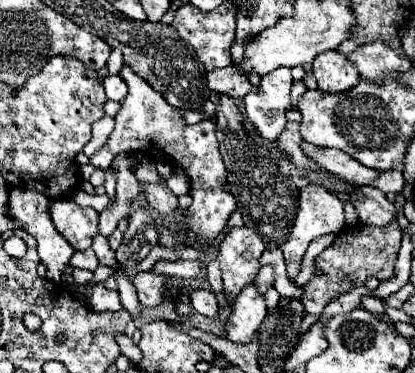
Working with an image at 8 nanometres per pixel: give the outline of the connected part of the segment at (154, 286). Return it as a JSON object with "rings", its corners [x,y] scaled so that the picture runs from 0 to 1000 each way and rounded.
{"rings":[[[361,727],[352,732],[333,732],[323,743],[313,743],[328,780],[333,780],[333,802],[347,823],[376,823],[390,812],[395,802],[395,775],[400,775],[400,748],[390,737],[371,737]]]}

